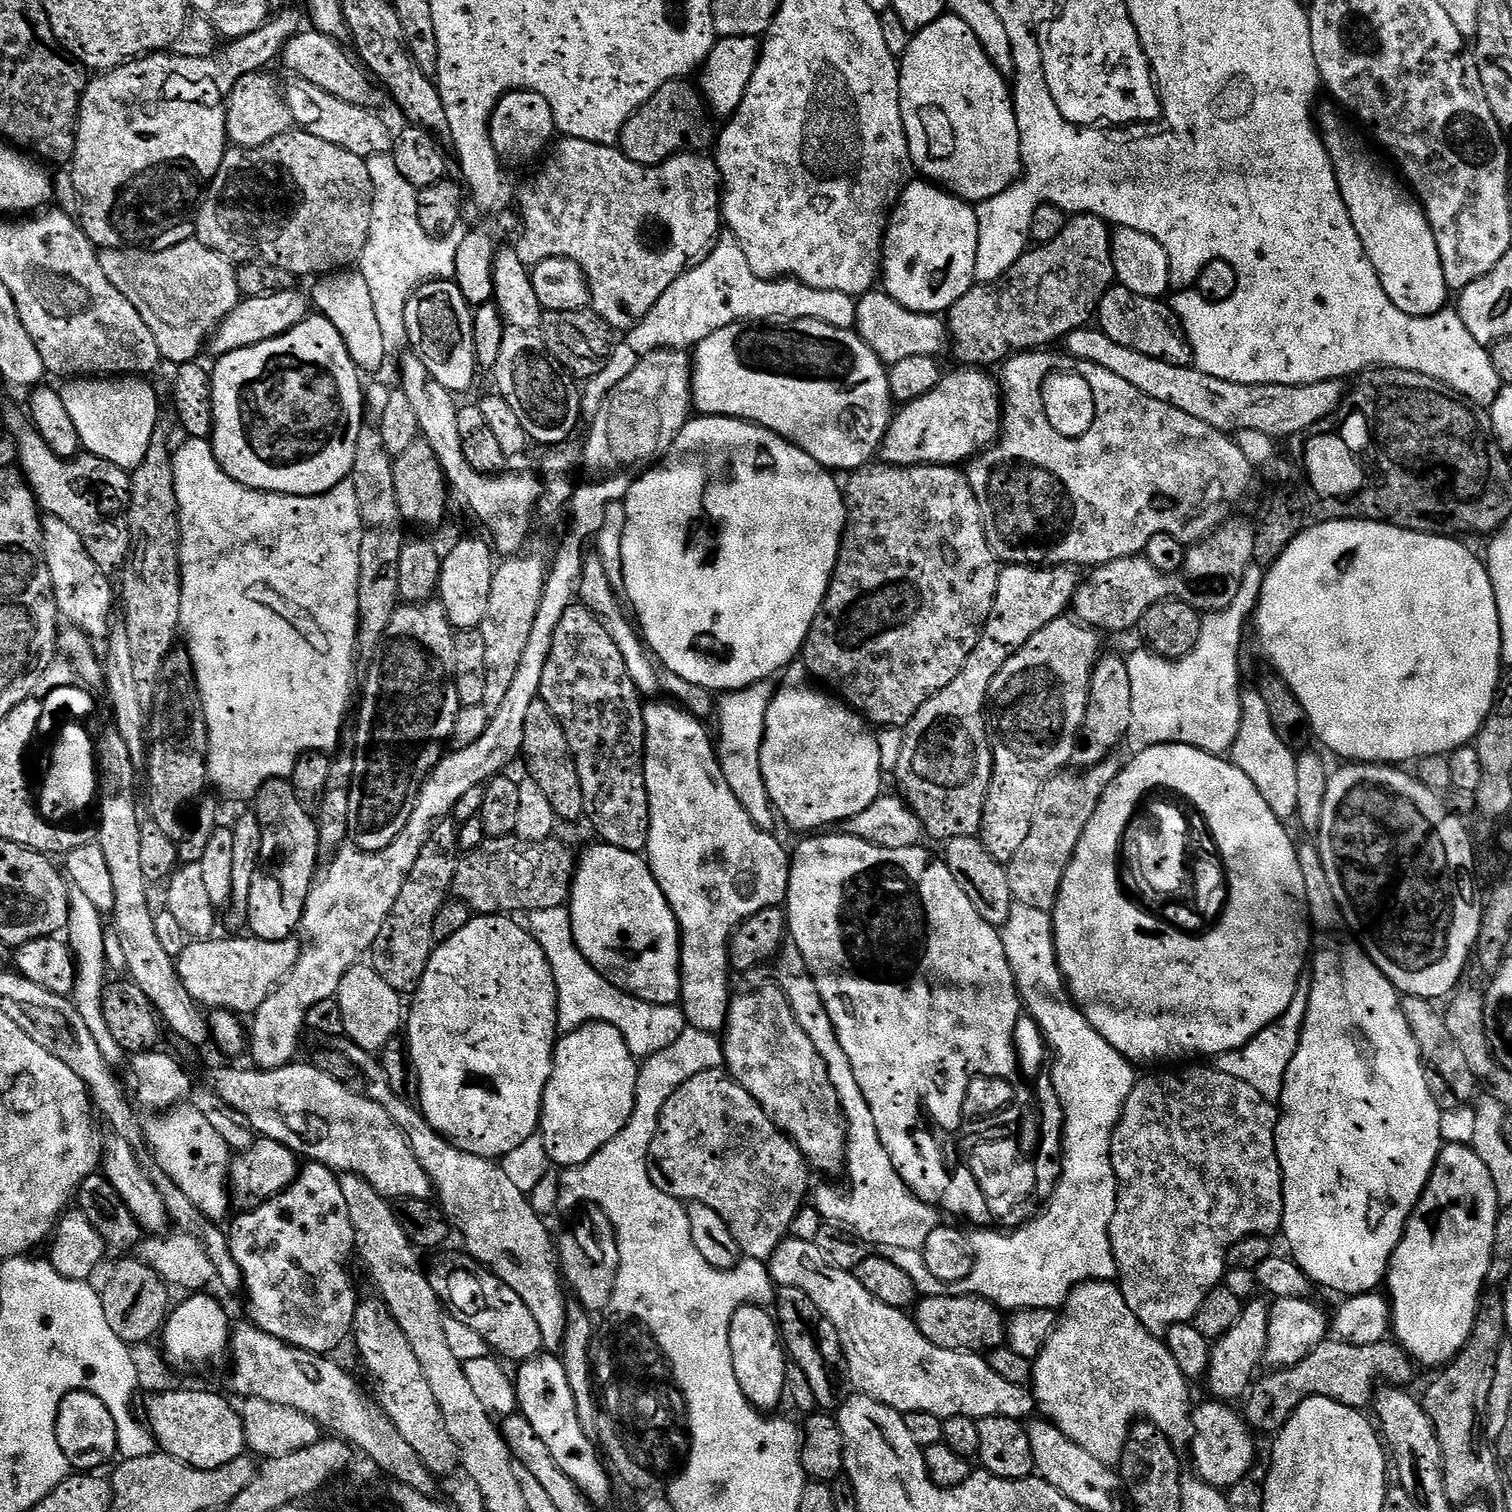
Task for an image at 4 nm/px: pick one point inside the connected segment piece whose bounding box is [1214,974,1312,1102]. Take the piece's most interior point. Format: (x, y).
(1262, 1063)

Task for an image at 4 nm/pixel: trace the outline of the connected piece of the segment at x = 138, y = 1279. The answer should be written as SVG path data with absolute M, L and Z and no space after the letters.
M139 1258L121 1260L124 1261L109 1274L108 1285L100 1292L102 1310L106 1310L106 1322L110 1322L114 1334L118 1334L124 1344L137 1346L136 1344L144 1344L161 1335L170 1311L170 1288L158 1273L150 1270L150 1266L143 1264Z

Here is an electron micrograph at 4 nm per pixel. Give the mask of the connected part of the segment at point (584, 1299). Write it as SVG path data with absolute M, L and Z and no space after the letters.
M589 1207L569 1226L568 1232L558 1236L558 1263L563 1279L575 1299L590 1314L600 1314L611 1305L616 1272L620 1269L620 1251L616 1245L616 1231L601 1208Z

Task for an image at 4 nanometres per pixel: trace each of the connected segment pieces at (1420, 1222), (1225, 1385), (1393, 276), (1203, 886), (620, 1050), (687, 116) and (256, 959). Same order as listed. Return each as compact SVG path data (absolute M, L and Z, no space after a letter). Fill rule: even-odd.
M1447 1144L1440 1149L1434 1170L1428 1179L1428 1185L1420 1195L1416 1203L1416 1209L1412 1211L1412 1217L1404 1227L1402 1238L1394 1250L1392 1260L1388 1264L1386 1277L1386 1295L1392 1305L1392 1332L1395 1343L1399 1344L1417 1365L1425 1364L1431 1370L1439 1369L1441 1366L1450 1363L1456 1355L1466 1346L1466 1342L1472 1333L1476 1311L1480 1308L1480 1297L1488 1284L1488 1271L1492 1268L1492 1250L1494 1244L1494 1230L1496 1220L1500 1216L1501 1204L1498 1202L1498 1194L1494 1190L1494 1178L1490 1178L1490 1170L1486 1170L1486 1162L1478 1158L1478 1154L1467 1144Z
M1253 1298L1247 1301L1238 1322L1234 1322L1234 1326L1230 1326L1230 1330L1226 1330L1226 1334L1221 1340L1212 1344L1212 1357L1208 1363L1206 1383L1208 1383L1209 1390L1216 1395L1213 1397L1217 1401L1236 1402L1240 1395L1241 1399L1251 1389L1254 1377L1257 1375L1256 1367L1264 1360L1272 1313L1269 1301L1260 1299Z
M1321 103L1318 108L1318 131L1323 136L1324 145L1330 154L1338 190L1342 194L1342 202L1346 202L1350 222L1354 222L1354 230L1358 230L1358 238L1362 238L1362 246L1378 274L1378 282L1382 282L1382 290L1386 290L1390 302L1394 302L1394 306L1398 306L1398 310L1402 310L1407 316L1433 316L1435 312L1445 311L1447 304L1444 303L1448 300L1450 289L1446 274L1442 274L1442 258L1438 256L1438 242L1434 242L1434 230L1420 206L1419 199L1405 187L1395 171L1387 172L1376 161L1376 156L1368 149L1367 142L1339 116L1341 113L1337 105L1327 103Z
M1188 800L1188 804L1176 804L1177 815L1175 824L1184 824L1184 847L1180 856L1184 856L1181 871L1184 877L1180 882L1180 924L1168 924L1168 916L1160 916L1164 920L1164 928L1180 928L1180 936L1212 936L1216 932L1216 916L1224 920L1224 912L1228 912L1230 898L1227 890L1230 878L1226 874L1226 866L1222 862L1224 848L1216 844L1216 832L1212 828L1204 828L1204 820L1200 820L1200 808ZM1214 891L1214 898L1208 900L1208 895Z
M590 1022L578 1030L563 1033L556 1041L556 1053L552 1056L552 1073L546 1082L544 1101L540 1111L540 1127L538 1135L544 1140L549 1161L553 1165L560 1164L561 1169L573 1168L586 1163L614 1134L630 1122L630 1114L634 1114L636 1105L636 1087L638 1086L638 1058L626 1046L626 1038L614 1026L606 1022Z
M684 78L666 82L626 122L618 141L626 159L639 164L661 164L685 150L708 150L713 147L714 128L712 132L710 109L697 85L688 83L692 82Z
M292 936L280 940L245 937L228 940L192 940L176 959L183 985L190 996L203 1007L229 1010L240 1016L253 1015L261 1008L268 993L288 976L302 951L301 941L296 941Z

